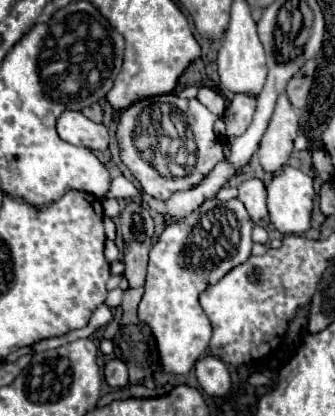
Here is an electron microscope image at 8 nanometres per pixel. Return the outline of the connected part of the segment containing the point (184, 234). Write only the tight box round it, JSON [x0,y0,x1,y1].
[138,199,254,373]

